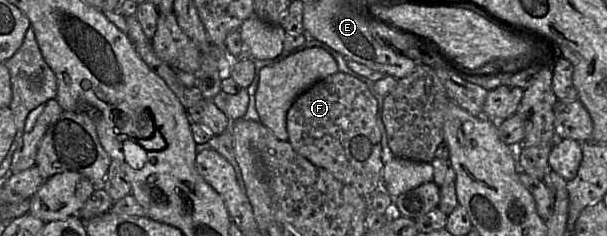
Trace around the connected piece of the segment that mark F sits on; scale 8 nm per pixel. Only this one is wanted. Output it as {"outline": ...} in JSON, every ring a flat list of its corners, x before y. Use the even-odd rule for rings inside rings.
{"outline":[[338,71,319,80,295,99,286,117,288,142,299,155,370,199,382,187,384,167,377,111,378,102,367,85]]}

